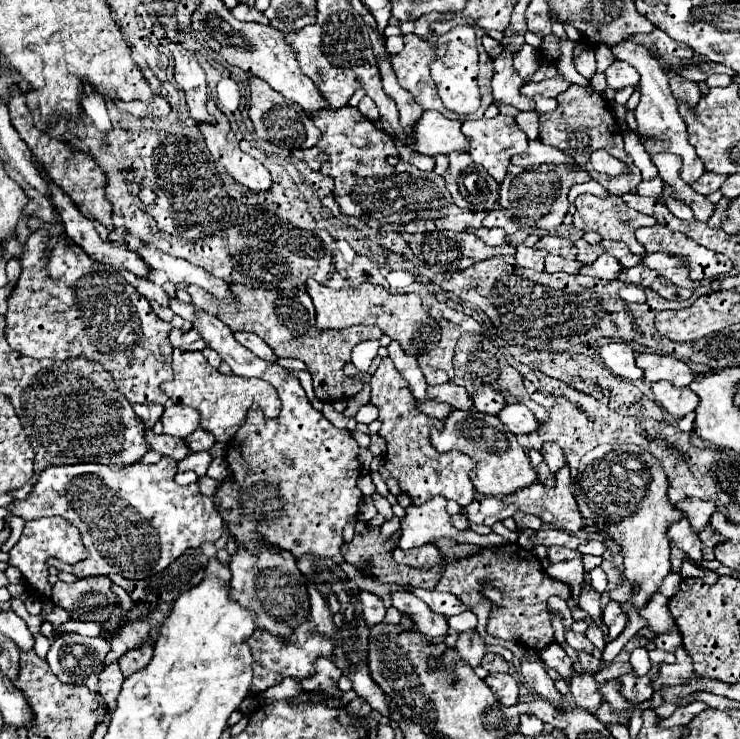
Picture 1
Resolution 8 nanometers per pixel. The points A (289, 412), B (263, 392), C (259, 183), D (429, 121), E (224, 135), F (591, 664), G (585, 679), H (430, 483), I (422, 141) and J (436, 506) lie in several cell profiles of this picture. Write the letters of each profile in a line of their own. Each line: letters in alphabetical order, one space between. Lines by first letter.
A
B
C E
D I
F
G
H
J

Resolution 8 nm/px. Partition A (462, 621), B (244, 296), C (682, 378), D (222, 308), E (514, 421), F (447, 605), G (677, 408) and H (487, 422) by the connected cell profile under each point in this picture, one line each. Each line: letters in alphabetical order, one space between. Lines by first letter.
A
B D
C
E
F
G
H

